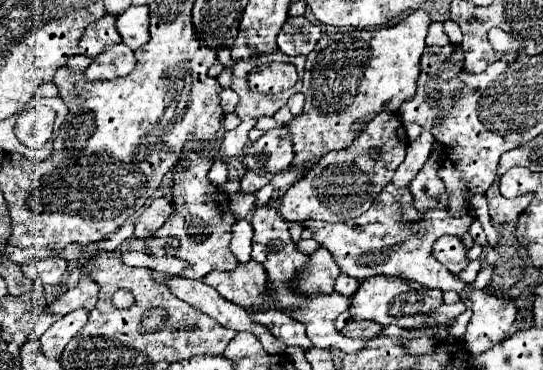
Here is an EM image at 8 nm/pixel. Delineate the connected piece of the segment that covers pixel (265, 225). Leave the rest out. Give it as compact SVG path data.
M268 205L254 209L250 225L254 229L252 259L258 261L260 265L264 265L266 275L268 275L268 295L274 299L274 303L254 305L254 307L250 307L250 311L268 311L268 309L286 311L286 313L290 313L290 317L294 321L306 325L306 333L308 333L314 347L336 347L336 349L342 349L344 353L360 351L360 347L365 345L367 340L344 337L344 335L338 335L336 329L334 329L336 317L342 311L346 311L346 307L350 305L348 297L344 297L344 295L340 295L336 291L332 295L300 295L296 291L294 281L300 275L302 267L310 261L310 257L298 251L296 243L290 239L288 223L278 215L278 209L268 207Z

